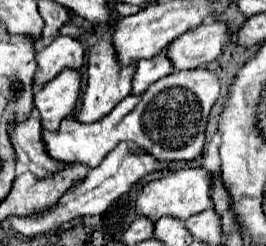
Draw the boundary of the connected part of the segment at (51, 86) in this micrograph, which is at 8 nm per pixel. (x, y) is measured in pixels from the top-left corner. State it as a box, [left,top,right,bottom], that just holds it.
[34,69,82,131]

